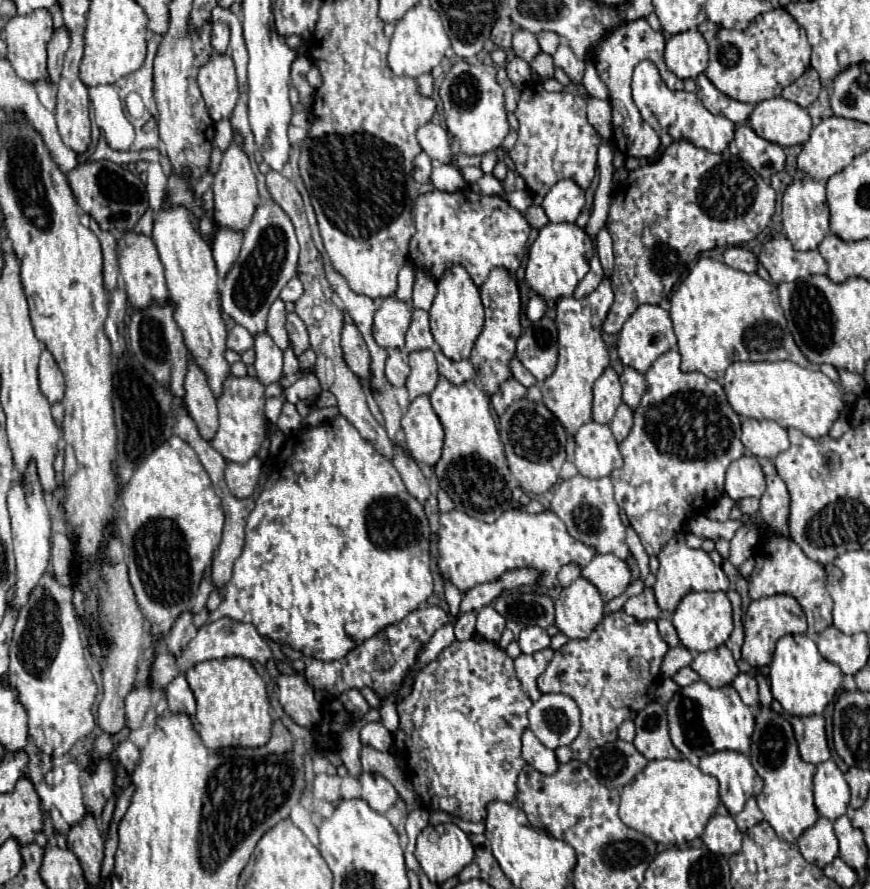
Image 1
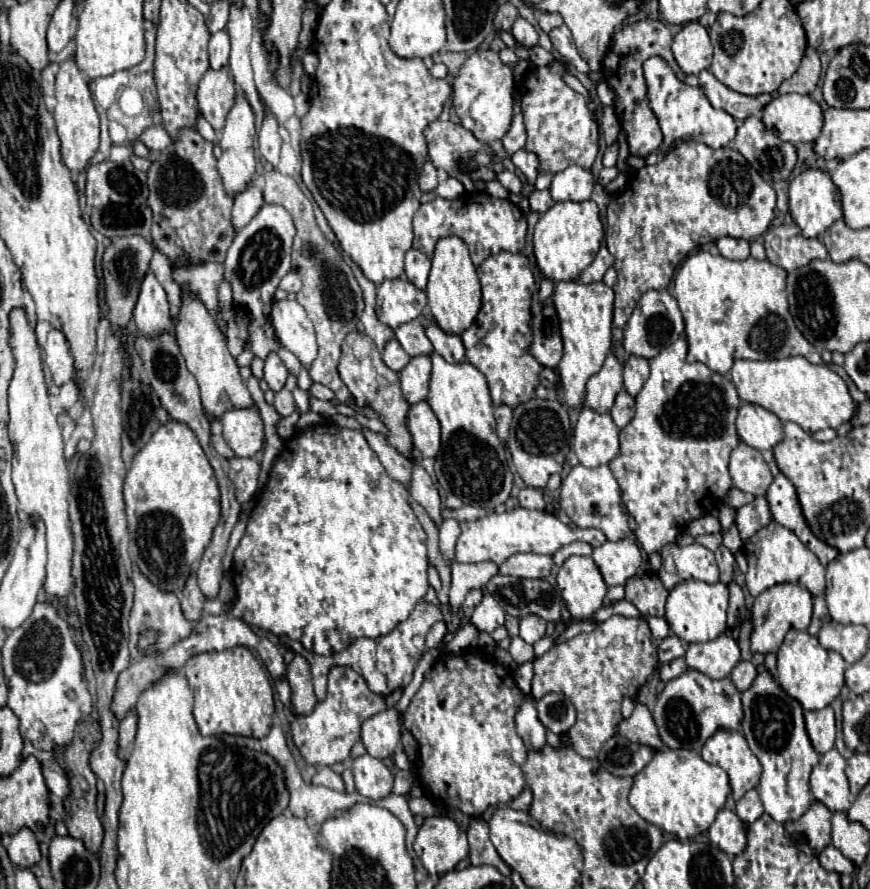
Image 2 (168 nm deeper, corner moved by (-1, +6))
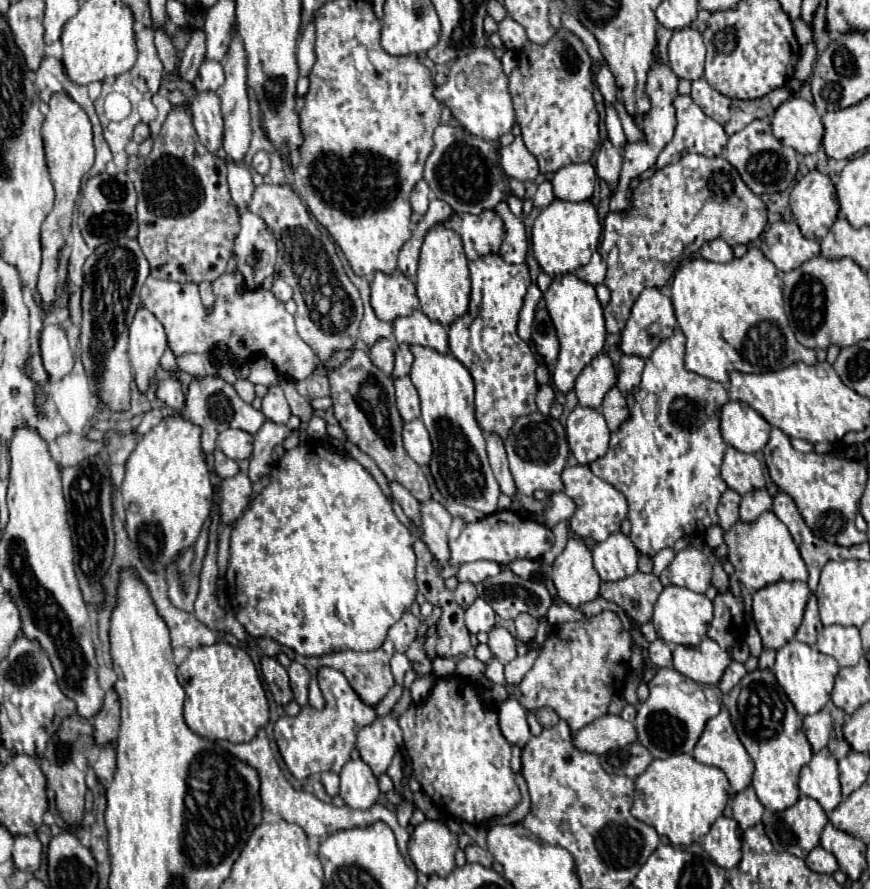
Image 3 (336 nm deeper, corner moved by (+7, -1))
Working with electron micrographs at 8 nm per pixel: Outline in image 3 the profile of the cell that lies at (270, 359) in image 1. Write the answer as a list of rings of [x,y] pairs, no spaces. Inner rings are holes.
[[[279,386],[269,388],[267,396],[263,398],[263,414],[269,422],[275,422],[275,424],[287,424],[287,420],[291,418],[289,404]]]

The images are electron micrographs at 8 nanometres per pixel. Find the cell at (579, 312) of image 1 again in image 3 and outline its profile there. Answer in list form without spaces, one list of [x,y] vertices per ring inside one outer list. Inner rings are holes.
[[[571,272],[555,276],[551,286],[543,294],[543,298],[547,302],[547,310],[551,314],[551,320],[557,328],[557,336],[561,342],[559,358],[557,358],[555,372],[553,372],[553,382],[565,394],[565,392],[573,390],[573,384],[575,384],[575,378],[579,376],[579,372],[603,350],[603,342],[605,342],[603,308],[597,300],[595,286],[579,280]]]

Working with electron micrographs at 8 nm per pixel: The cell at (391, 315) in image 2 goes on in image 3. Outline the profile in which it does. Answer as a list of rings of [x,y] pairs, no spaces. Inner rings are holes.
[[[375,272],[375,280],[371,282],[371,306],[375,314],[387,322],[393,322],[399,316],[409,316],[419,308],[413,280],[401,272]]]

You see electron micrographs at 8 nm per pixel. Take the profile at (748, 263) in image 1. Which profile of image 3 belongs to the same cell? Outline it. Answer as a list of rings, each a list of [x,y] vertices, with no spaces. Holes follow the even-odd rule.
[[[711,240],[711,242],[705,242],[699,250],[699,254],[709,260],[709,262],[731,262],[735,256],[733,256],[733,250],[727,242],[723,240]]]

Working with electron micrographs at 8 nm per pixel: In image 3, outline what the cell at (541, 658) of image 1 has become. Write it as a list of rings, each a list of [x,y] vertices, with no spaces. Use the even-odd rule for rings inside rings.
[[[499,626],[491,628],[491,630],[489,630],[489,642],[487,642],[487,646],[489,646],[491,654],[493,654],[499,662],[503,662],[503,664],[511,662],[511,660],[517,656],[515,638],[513,638],[513,634],[511,634],[509,630],[505,630],[505,628],[499,628]]]

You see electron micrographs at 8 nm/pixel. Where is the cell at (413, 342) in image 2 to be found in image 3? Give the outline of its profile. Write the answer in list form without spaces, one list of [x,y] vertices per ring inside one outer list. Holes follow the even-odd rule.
[[[401,344],[395,352],[395,368],[393,368],[393,378],[403,378],[409,374],[411,370],[411,364],[413,364],[413,356],[409,352],[409,346],[407,344]]]

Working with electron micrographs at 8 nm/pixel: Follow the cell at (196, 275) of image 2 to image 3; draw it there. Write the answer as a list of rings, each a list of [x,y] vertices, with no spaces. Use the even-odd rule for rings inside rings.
[[[239,270],[225,272],[213,280],[215,304],[211,310],[205,310],[197,284],[175,284],[163,282],[155,278],[147,278],[141,288],[141,308],[147,308],[165,328],[169,348],[175,356],[183,354],[203,354],[213,352],[217,348],[225,348],[231,354],[235,364],[242,363],[241,346],[251,358],[259,352],[269,358],[281,376],[289,376],[293,380],[309,378],[319,366],[325,366],[327,374],[339,368],[349,356],[349,350],[335,352],[327,362],[321,362],[311,346],[307,346],[295,330],[293,316],[285,310],[283,302],[279,302],[269,290],[255,288],[247,290],[243,276]]]

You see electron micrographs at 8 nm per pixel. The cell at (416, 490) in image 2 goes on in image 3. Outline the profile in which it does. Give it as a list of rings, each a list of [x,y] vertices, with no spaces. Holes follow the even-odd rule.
[[[429,500],[421,506],[421,522],[423,522],[423,540],[433,552],[435,560],[441,566],[449,564],[449,526],[451,526],[451,514],[445,506],[441,506],[435,500]]]

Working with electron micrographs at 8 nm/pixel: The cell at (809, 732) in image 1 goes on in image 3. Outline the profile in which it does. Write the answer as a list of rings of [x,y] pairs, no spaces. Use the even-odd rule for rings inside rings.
[[[819,710],[817,714],[803,718],[803,730],[805,736],[813,748],[813,752],[819,752],[827,746],[829,732],[831,732],[831,716],[827,710]]]

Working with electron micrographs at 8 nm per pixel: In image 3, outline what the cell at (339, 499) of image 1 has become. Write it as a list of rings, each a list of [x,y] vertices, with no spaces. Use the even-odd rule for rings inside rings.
[[[321,440],[313,442],[301,442],[297,448],[283,454],[283,458],[273,466],[271,470],[271,482],[265,486],[251,502],[251,506],[245,510],[245,514],[235,522],[231,530],[231,558],[227,568],[227,588],[229,588],[229,604],[235,612],[235,618],[245,626],[247,634],[259,638],[269,636],[277,640],[279,644],[295,650],[301,656],[323,656],[337,650],[375,650],[383,644],[387,630],[409,610],[409,606],[415,600],[417,584],[415,584],[415,552],[413,552],[413,534],[411,530],[399,522],[399,518],[393,514],[393,508],[385,494],[381,492],[379,484],[373,480],[373,476],[351,456],[345,452],[337,452],[331,446],[327,446]]]

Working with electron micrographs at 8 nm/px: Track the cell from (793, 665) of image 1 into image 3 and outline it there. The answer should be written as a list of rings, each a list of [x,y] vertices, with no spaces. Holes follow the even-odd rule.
[[[789,640],[783,648],[779,648],[773,670],[775,670],[775,676],[781,684],[781,688],[787,692],[789,700],[793,702],[795,710],[801,716],[807,716],[807,714],[819,712],[829,702],[831,690],[835,684],[835,676],[839,672],[839,664],[833,656],[821,654],[817,648],[813,648],[809,644],[803,644],[799,640]]]

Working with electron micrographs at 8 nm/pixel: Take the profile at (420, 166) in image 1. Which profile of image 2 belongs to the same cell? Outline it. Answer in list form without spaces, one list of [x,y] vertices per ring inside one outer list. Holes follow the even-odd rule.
[[[431,161],[423,165],[423,171],[419,173],[419,187],[423,191],[433,191],[437,187],[437,169]]]

